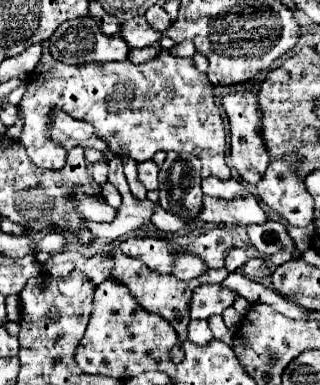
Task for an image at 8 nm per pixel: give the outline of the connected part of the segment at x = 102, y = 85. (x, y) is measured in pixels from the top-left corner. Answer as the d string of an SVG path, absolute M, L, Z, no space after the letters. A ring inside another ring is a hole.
M43 48L43 56L27 82L27 92L19 102L25 120L21 144L37 166L57 170L65 166L67 151L46 133L53 106L63 108L77 120L103 124L103 140L119 140L119 158L141 162L157 150L189 152L203 158L203 178L231 178L225 162L225 142L219 142L225 140L225 128L221 112L213 102L213 84L207 80L207 74L195 70L191 58L175 58L161 50L155 60L141 66L129 60L119 64L69 66L55 60Z

